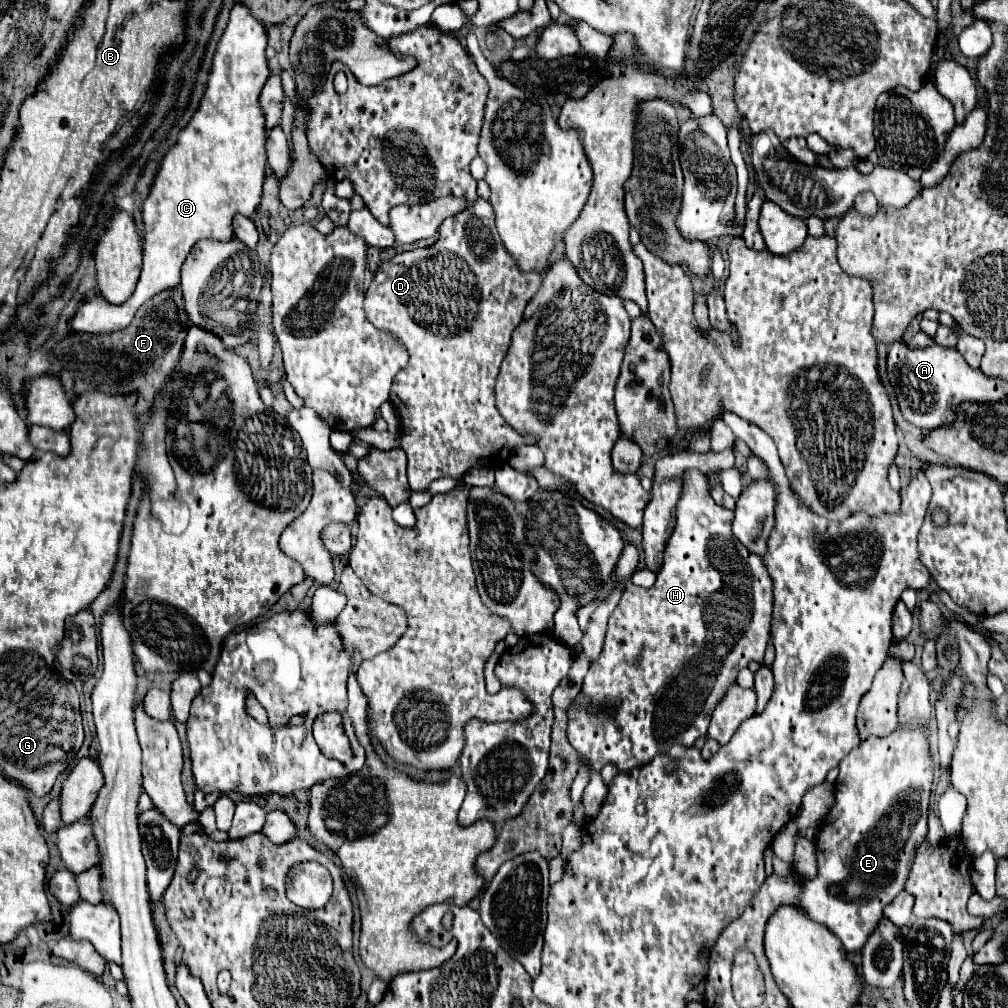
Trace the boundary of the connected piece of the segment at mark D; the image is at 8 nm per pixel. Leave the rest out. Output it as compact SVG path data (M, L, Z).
M484 199L472 203L464 213L448 217L440 227L440 237L428 249L412 249L384 261L364 299L368 321L386 331L408 349L410 361L392 383L392 393L398 395L400 441L408 457L408 483L412 491L426 489L434 479L460 479L476 465L506 461L510 451L522 445L534 445L532 435L520 435L500 417L494 401L494 383L500 363L508 351L510 335L522 321L522 313L540 289L540 273L522 273L516 261L508 255L496 225L492 205Z

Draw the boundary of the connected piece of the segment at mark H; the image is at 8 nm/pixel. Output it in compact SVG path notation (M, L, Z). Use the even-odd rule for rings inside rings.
M686 471L684 473L684 487L682 487L682 495L678 501L678 511L676 511L676 525L674 531L664 547L664 565L656 575L656 583L652 585L652 589L640 589L632 583L626 583L626 589L622 593L622 599L618 603L618 607L614 609L614 613L610 615L608 621L608 633L606 633L606 641L604 641L604 649L600 653L600 657L590 665L590 671L584 679L582 685L582 693L586 693L588 697L596 699L596 701L614 701L618 705L616 717L608 717L608 715L592 715L584 709L576 709L570 707L568 717L568 739L572 743L572 747L586 757L592 765L606 765L606 763L614 763L620 771L624 769L634 769L636 765L646 765L648 761L652 761L652 757L656 753L664 753L664 749L668 749L668 745L674 743L682 743L686 747L692 747L692 743L698 737L706 737L708 725L710 725L710 717L714 707L720 703L720 699L724 697L726 689L730 685L736 683L736 675L740 669L748 667L750 661L758 661L762 663L766 645L768 645L768 633L770 633L770 615L772 615L772 581L764 569L762 557L756 553L750 553L744 545L740 545L740 541L736 541L736 537L732 535L732 519L734 519L734 511L728 511L720 505L716 505L708 493L708 479L700 473L700 471Z

